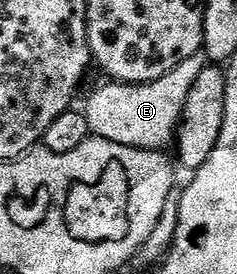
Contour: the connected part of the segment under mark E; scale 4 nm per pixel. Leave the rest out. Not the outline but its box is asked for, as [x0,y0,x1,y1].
[83,53,207,150]

